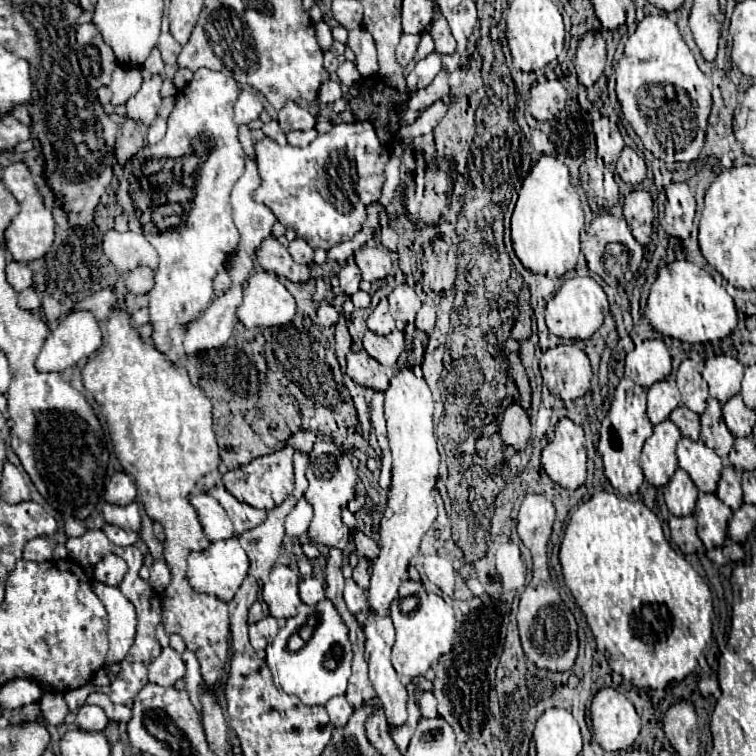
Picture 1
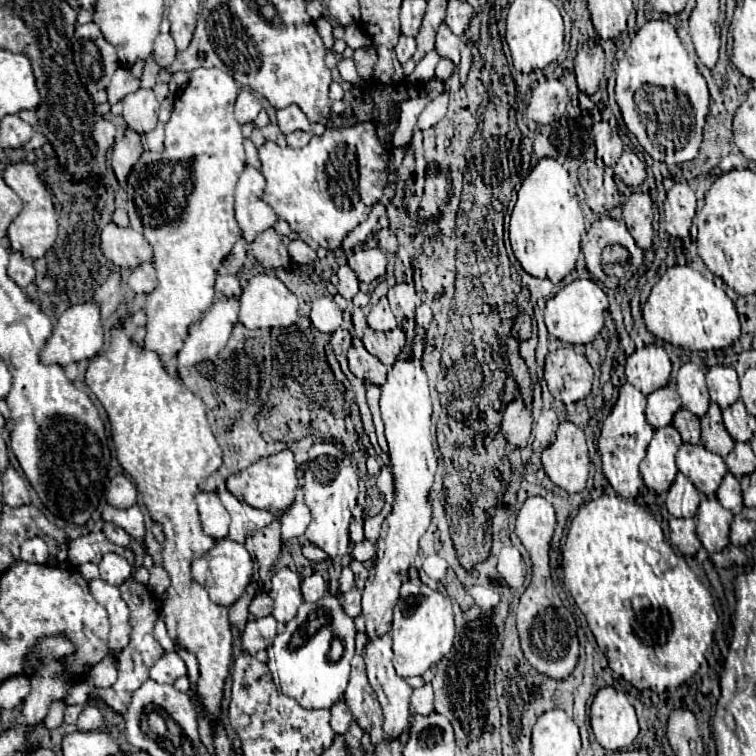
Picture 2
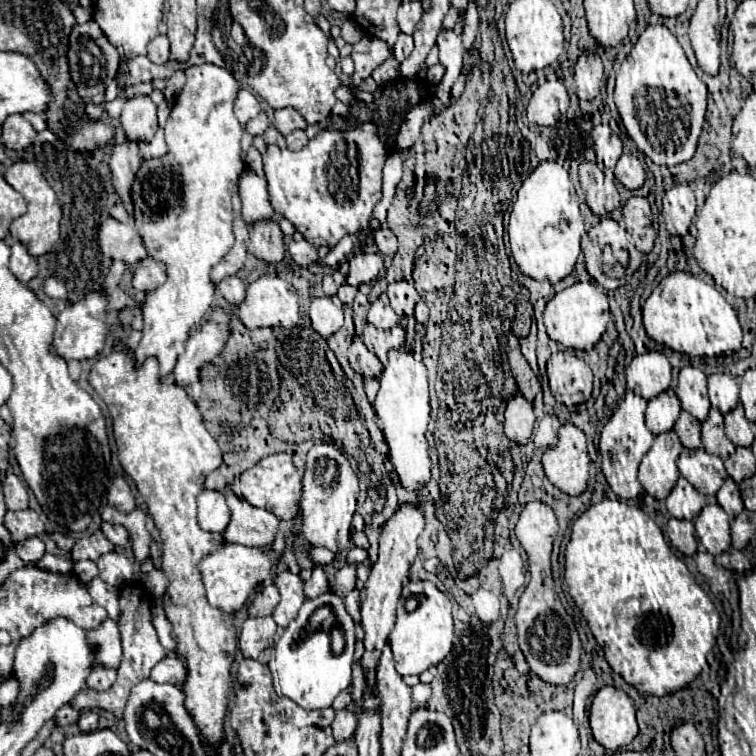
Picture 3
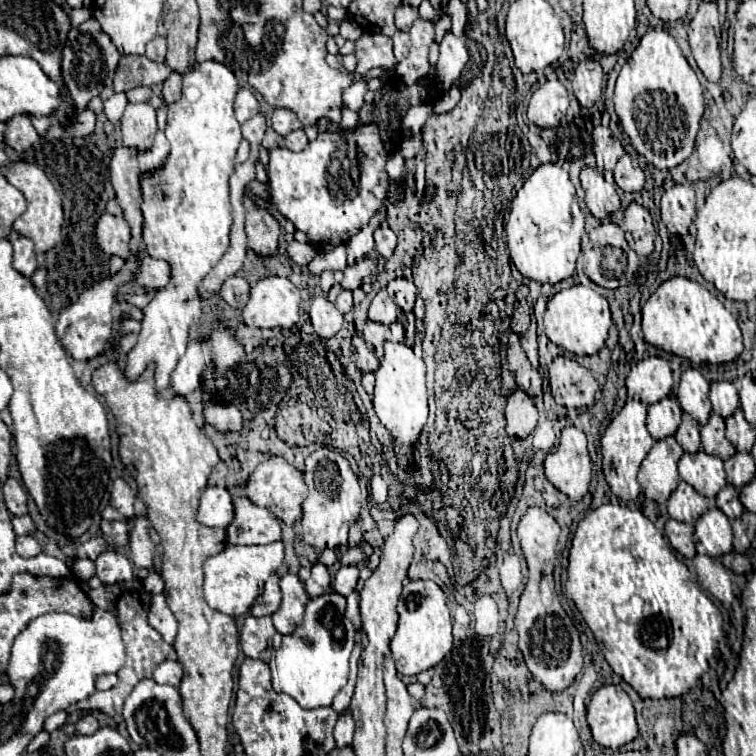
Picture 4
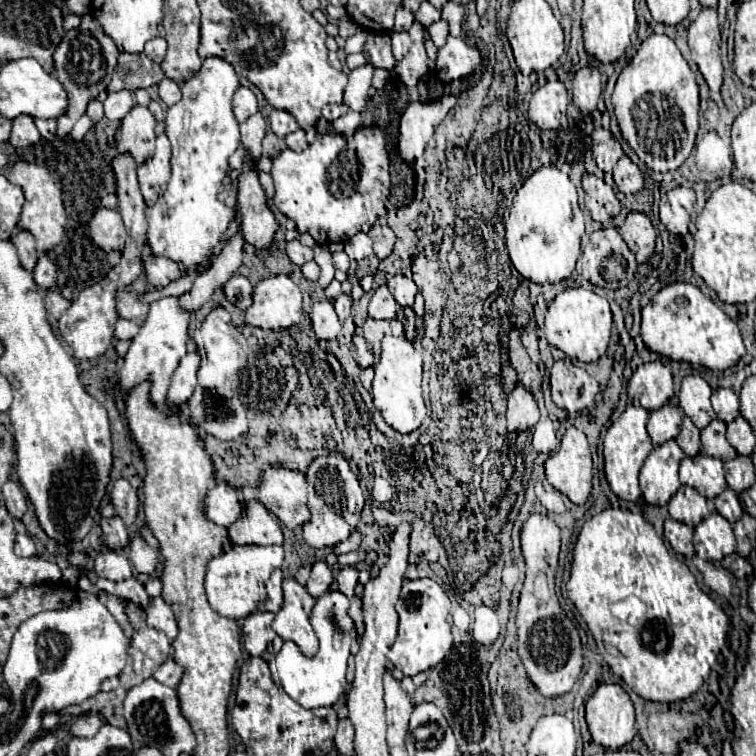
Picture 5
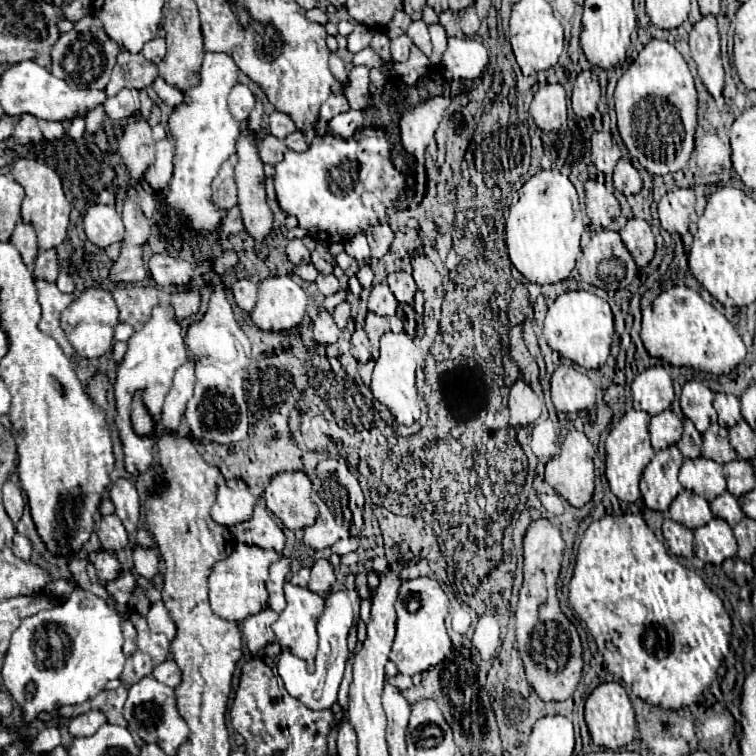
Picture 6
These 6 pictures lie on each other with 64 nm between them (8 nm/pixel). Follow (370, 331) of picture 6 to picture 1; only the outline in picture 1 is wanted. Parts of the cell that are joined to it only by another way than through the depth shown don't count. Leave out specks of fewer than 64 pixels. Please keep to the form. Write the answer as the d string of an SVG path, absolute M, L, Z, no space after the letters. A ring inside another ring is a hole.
M368 330L364 336L364 348L382 366L396 366L398 356L404 352L404 334L394 330L388 336L378 336Z

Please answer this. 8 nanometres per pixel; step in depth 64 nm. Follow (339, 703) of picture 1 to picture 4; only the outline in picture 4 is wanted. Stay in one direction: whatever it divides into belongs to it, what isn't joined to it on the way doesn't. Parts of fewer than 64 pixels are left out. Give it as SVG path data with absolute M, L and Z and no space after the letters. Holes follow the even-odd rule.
M344 712L338 716L338 722L334 726L334 738L336 738L336 746L350 746L352 744L352 736L354 736L354 718L350 716L350 712Z

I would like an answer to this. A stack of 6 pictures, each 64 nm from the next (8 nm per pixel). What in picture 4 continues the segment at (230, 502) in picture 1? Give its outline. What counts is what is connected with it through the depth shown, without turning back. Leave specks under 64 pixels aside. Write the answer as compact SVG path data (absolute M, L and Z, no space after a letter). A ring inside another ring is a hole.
M232 494L234 500L234 520L226 528L228 544L270 544L280 540L278 518L256 504L252 504L242 494Z

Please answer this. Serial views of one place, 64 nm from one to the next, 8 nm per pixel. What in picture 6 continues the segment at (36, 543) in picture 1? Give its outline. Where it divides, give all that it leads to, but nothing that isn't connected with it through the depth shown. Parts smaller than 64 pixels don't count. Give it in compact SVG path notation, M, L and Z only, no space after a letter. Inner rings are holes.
M16 534L14 536L14 554L22 560L30 560L32 554L32 542L28 540L28 536L24 534Z

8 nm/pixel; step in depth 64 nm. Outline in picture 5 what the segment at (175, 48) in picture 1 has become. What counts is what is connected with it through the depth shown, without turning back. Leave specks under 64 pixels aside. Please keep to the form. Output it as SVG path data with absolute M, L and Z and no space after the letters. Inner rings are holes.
M160 36L152 38L152 40L146 44L144 54L146 54L152 62L160 64L160 62L164 60L164 54L166 54L166 40L164 40L164 38L160 38Z

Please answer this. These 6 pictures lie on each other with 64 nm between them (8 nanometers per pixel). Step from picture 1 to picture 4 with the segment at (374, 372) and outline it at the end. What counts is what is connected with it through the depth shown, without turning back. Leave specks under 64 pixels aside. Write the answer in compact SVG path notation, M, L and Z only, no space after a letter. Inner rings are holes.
M358 335L352 338L352 362L360 372L376 372L380 360L374 356L374 350L370 350L364 339Z

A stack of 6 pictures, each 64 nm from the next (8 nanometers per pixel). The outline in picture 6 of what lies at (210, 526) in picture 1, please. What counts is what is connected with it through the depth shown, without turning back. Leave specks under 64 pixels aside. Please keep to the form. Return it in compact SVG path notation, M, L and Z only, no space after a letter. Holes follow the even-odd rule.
M226 480L218 486L216 502L212 506L212 520L222 526L234 526L252 516L256 498L240 480Z

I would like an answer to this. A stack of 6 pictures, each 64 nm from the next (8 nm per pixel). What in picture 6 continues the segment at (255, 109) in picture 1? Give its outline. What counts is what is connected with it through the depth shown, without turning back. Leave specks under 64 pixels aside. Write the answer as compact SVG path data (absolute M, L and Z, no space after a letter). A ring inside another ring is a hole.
M236 84L228 96L228 106L230 106L230 112L232 116L238 120L238 122L246 122L248 114L254 110L254 94L250 92L250 88L246 84Z

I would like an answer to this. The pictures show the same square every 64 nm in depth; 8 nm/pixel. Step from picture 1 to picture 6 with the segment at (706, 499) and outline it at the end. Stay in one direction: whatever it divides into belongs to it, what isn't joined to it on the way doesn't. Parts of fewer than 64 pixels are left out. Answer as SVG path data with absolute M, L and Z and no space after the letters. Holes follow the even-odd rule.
M712 518L708 524L694 530L694 542L706 548L704 562L722 564L726 558L736 556L736 538L732 528L722 518Z

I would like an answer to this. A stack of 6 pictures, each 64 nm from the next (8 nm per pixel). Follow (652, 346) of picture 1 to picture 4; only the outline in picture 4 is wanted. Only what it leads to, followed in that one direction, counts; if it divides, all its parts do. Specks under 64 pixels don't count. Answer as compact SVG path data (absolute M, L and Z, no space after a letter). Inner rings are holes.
M650 356L636 362L626 378L628 396L640 398L644 404L654 404L672 394L672 370L660 356Z

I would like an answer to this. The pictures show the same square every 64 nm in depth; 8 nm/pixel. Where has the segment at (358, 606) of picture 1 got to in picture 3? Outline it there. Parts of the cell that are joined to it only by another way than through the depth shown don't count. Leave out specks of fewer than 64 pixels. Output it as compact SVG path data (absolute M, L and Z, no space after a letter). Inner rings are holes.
M354 588L344 600L346 600L346 612L356 620L356 622L360 622L360 608L358 608L358 596L360 596L360 592L358 592L358 588Z

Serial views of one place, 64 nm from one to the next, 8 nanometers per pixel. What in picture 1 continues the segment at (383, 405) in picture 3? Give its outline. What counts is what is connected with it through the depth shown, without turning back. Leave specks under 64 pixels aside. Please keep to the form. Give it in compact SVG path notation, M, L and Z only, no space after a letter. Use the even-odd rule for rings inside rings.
M396 370L390 380L390 388L384 392L386 404L384 414L388 422L388 438L392 448L392 484L388 492L386 512L380 520L380 556L372 566L368 608L384 616L390 612L390 602L398 596L400 578L404 578L410 558L418 552L422 536L436 520L436 478L440 466L440 454L434 436L434 400L424 378L416 376L414 370Z

